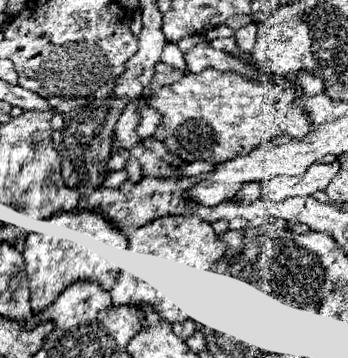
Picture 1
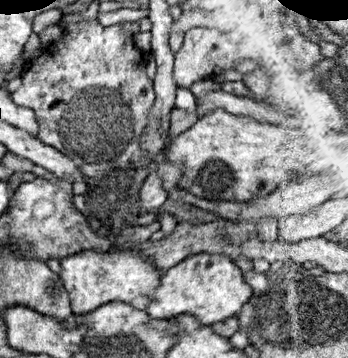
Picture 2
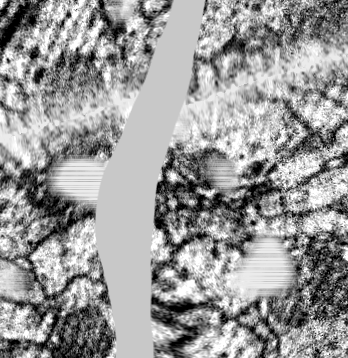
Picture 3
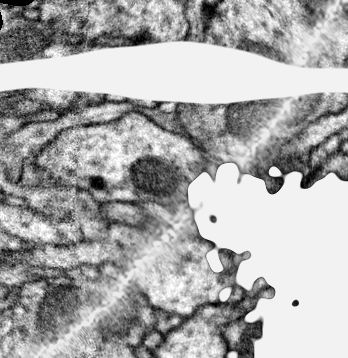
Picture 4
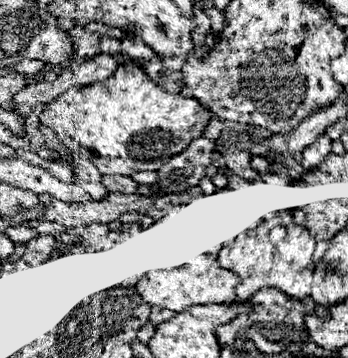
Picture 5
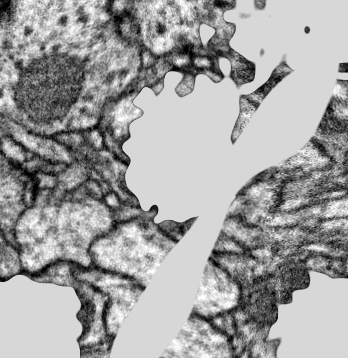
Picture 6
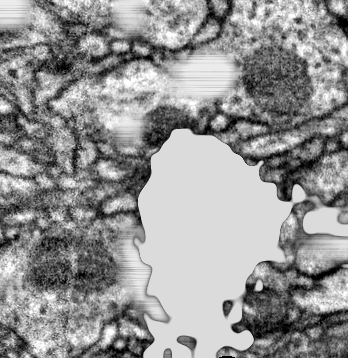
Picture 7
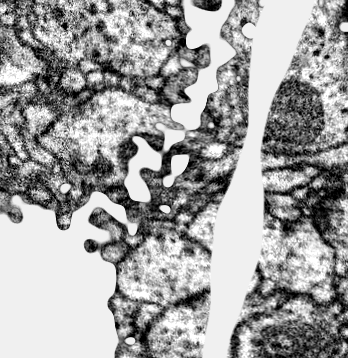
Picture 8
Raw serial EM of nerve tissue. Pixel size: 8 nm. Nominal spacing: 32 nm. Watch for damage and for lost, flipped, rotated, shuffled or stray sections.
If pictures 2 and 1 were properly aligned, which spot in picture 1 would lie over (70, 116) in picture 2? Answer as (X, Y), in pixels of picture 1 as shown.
(48, 65)

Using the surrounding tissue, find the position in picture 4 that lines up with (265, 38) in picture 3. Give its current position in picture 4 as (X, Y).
(111, 39)

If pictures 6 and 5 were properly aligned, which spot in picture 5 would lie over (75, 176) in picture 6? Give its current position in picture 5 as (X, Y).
(243, 168)

